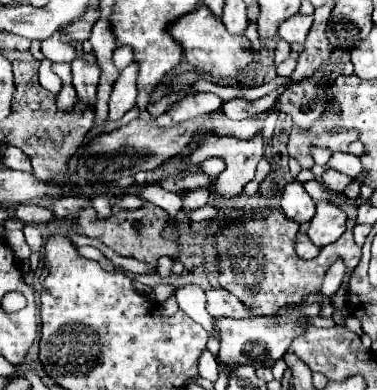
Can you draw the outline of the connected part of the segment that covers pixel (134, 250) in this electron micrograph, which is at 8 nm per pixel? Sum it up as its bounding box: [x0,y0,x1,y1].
[75,202,181,278]

